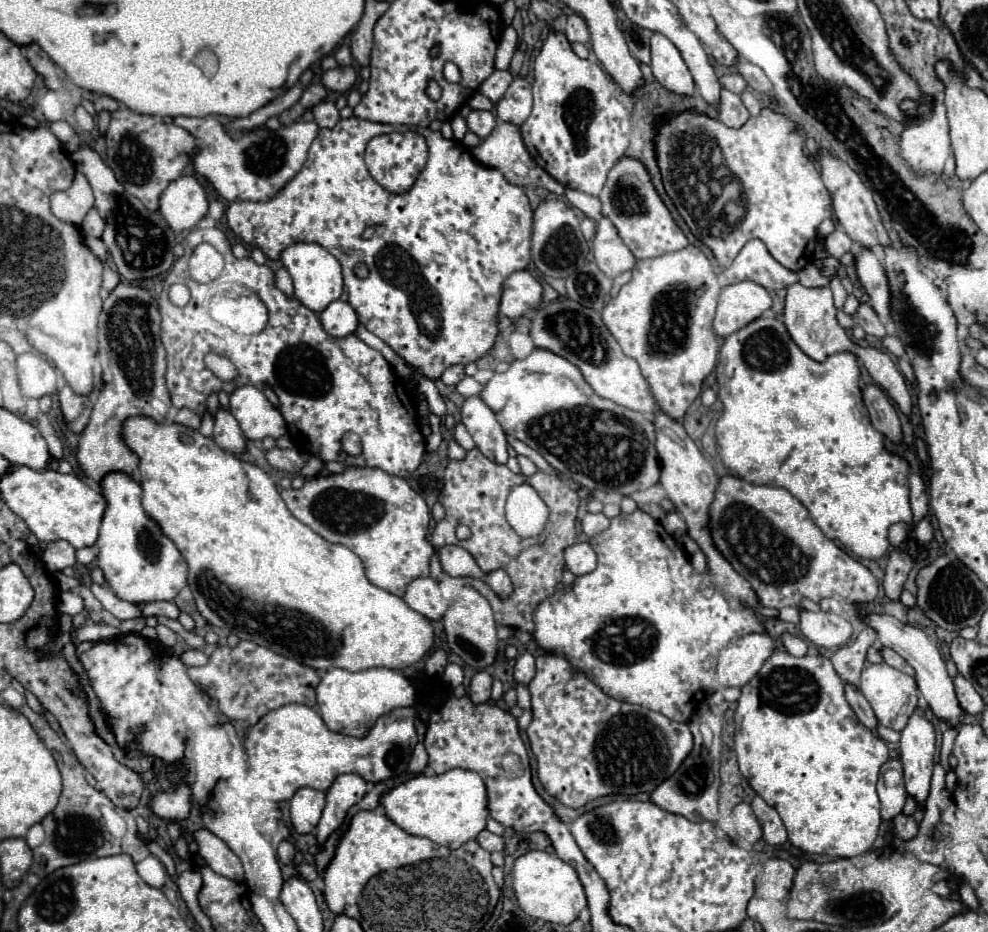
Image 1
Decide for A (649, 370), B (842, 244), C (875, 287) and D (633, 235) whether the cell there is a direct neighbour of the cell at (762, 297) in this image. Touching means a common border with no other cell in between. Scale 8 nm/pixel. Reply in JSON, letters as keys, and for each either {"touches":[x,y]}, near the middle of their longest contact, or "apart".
{"A":{"touches":[719,294]},"B":"apart","C":"apart","D":"apart"}

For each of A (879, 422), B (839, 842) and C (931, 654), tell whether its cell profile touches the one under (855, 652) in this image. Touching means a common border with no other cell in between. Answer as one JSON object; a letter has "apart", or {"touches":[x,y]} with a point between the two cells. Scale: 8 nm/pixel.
{"A":"apart","B":{"touches":[836,671]},"C":{"touches":[874,630]}}

